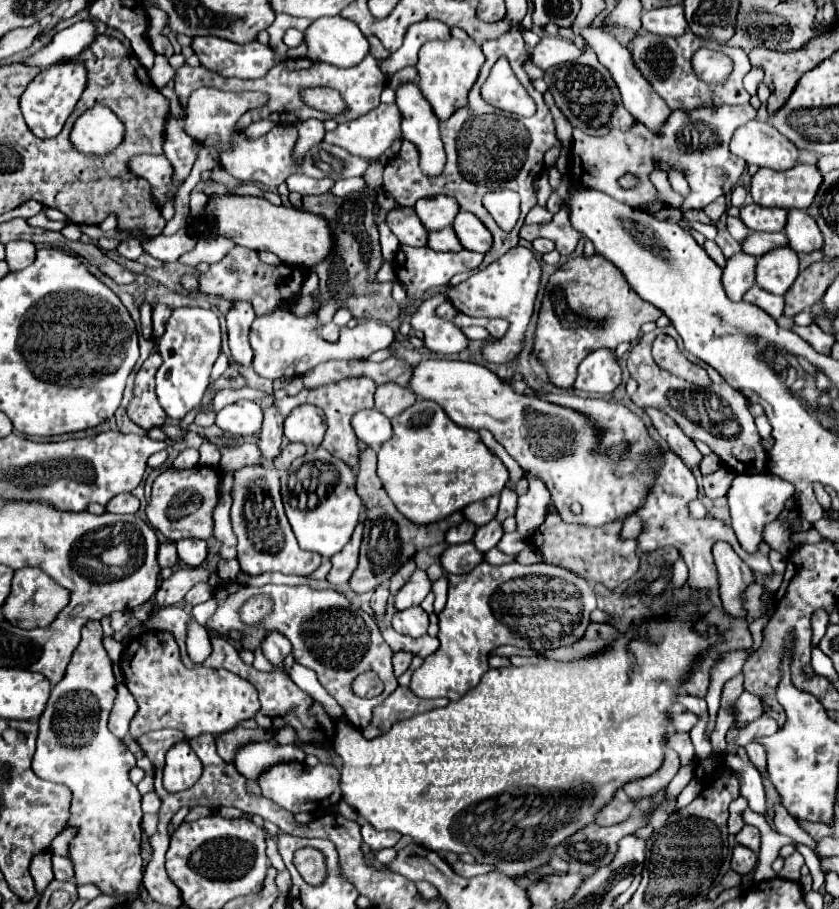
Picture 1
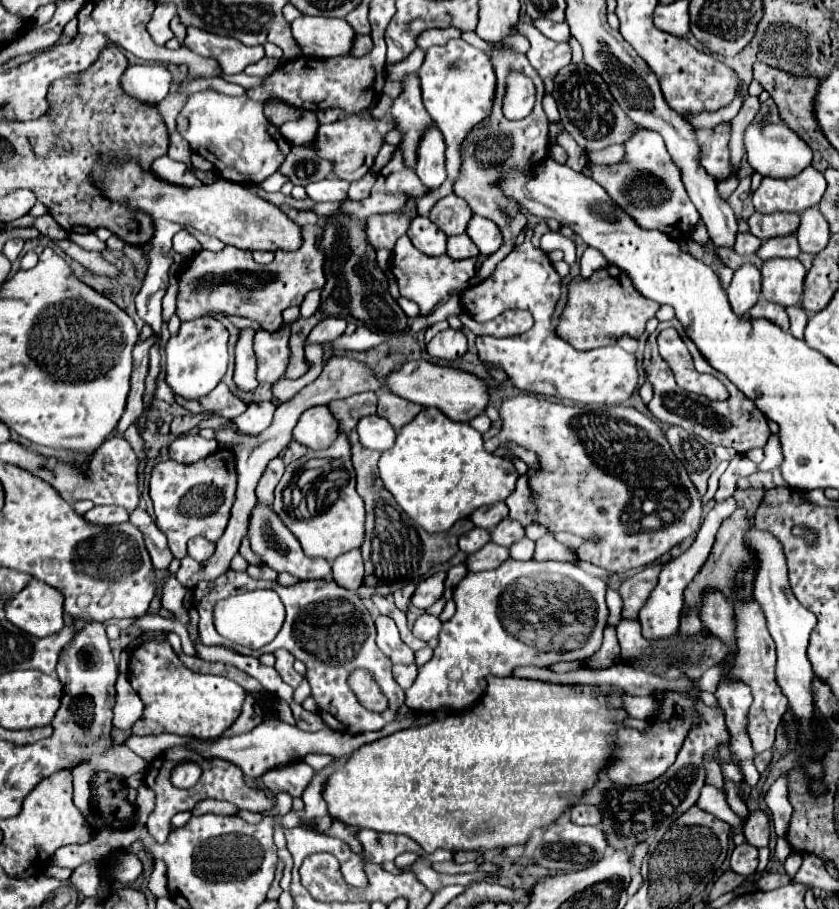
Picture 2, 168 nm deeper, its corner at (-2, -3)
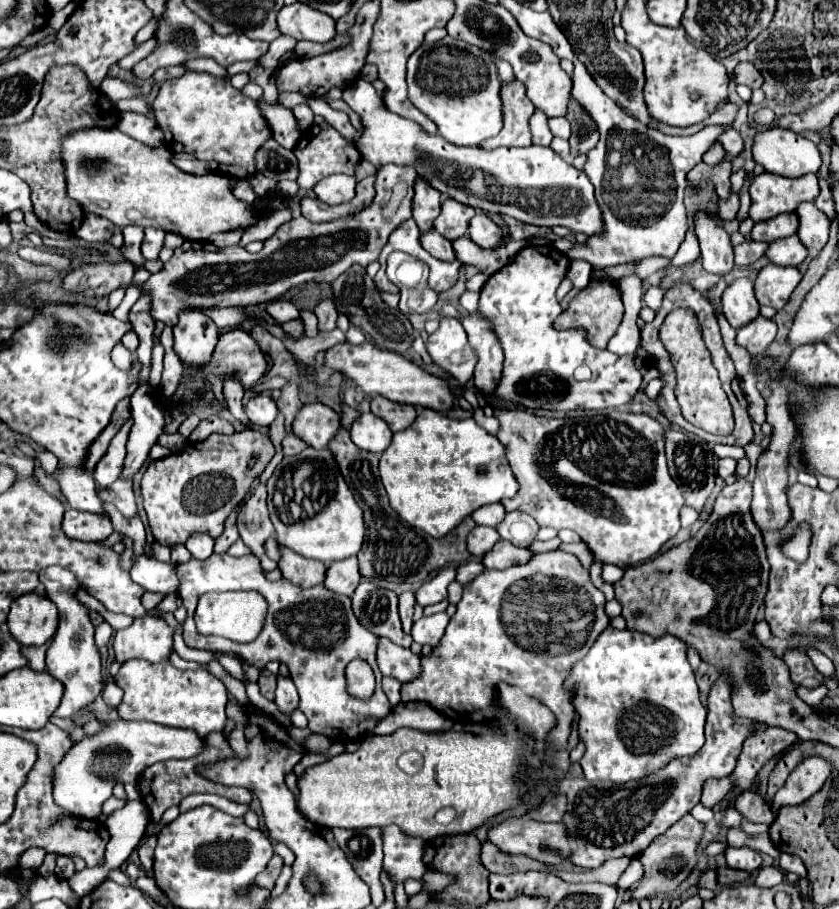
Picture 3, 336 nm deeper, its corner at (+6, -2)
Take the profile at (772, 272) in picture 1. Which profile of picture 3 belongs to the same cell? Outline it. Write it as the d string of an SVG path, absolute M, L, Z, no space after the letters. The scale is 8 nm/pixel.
M767 264L765 268L761 268L755 280L755 296L759 304L781 310L799 282L801 272L797 268Z

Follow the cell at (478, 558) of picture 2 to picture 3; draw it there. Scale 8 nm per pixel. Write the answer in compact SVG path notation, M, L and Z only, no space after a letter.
M499 540L495 544L495 548L483 556L481 562L487 568L505 570L513 564L525 564L525 560L529 560L529 556L531 556L531 552L527 548L519 548L515 544L509 544L507 540Z

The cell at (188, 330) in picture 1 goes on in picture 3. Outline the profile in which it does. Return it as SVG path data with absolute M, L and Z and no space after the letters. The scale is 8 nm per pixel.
M193 310L183 312L179 316L173 334L175 334L175 346L173 346L175 354L193 372L199 372L199 368L211 360L213 348L219 338L219 328L209 316Z

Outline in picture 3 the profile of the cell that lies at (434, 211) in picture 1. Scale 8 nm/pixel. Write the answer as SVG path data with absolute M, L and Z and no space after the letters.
M453 198L443 200L443 208L439 218L435 220L435 230L445 236L447 240L457 240L467 234L469 220L477 214L475 208L469 208L465 204L457 204Z

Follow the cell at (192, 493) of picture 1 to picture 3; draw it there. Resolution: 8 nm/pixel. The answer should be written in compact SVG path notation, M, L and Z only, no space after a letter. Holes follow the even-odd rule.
M245 428L229 436L215 432L201 442L187 444L179 454L151 462L141 480L141 494L155 540L165 546L177 546L185 544L193 532L207 532L213 538L221 536L225 520L247 498L251 484L265 470L273 454L273 442L265 432ZM251 454L259 454L253 468L247 466ZM197 470L213 470L213 478Z

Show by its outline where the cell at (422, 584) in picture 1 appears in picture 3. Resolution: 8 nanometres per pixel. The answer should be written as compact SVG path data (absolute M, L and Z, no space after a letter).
M447 566L443 568L435 578L431 578L429 582L425 582L417 592L415 592L415 598L417 598L417 604L421 606L429 606L429 604L437 604L441 600L445 600L445 592L447 592L447 586L455 580L457 576L457 568L455 566Z

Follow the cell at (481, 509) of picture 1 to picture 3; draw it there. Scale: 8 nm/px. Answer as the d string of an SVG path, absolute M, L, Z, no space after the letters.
M487 504L487 506L481 506L479 510L475 510L471 516L479 526L495 528L505 518L505 508L503 508L503 504Z

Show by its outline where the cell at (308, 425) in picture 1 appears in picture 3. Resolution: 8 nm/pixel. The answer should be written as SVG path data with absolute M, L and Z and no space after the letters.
M321 402L305 404L293 422L293 432L315 450L327 448L329 440L339 432L339 428L339 414Z

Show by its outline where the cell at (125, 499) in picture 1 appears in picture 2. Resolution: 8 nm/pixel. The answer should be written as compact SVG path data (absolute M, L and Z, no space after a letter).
M103 505L103 507L93 507L83 517L95 525L117 525L117 523L125 523L129 519L129 513L127 509L121 509L117 505L109 505L109 507Z

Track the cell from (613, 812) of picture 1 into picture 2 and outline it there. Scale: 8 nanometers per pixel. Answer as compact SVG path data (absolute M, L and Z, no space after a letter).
M579 803L575 809L571 809L571 821L577 825L601 825L601 811L593 805Z

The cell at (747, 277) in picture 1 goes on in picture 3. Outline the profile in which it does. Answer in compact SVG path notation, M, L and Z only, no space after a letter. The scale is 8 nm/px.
M741 278L727 286L721 298L723 314L727 322L739 330L745 324L749 324L753 318L759 316L759 302L753 294L753 282L749 278Z

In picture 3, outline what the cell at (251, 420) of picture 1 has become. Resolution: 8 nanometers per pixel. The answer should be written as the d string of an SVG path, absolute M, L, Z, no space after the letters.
M257 394L255 398L251 398L245 410L247 410L247 416L251 418L251 424L255 426L269 426L277 416L277 404L267 394Z

